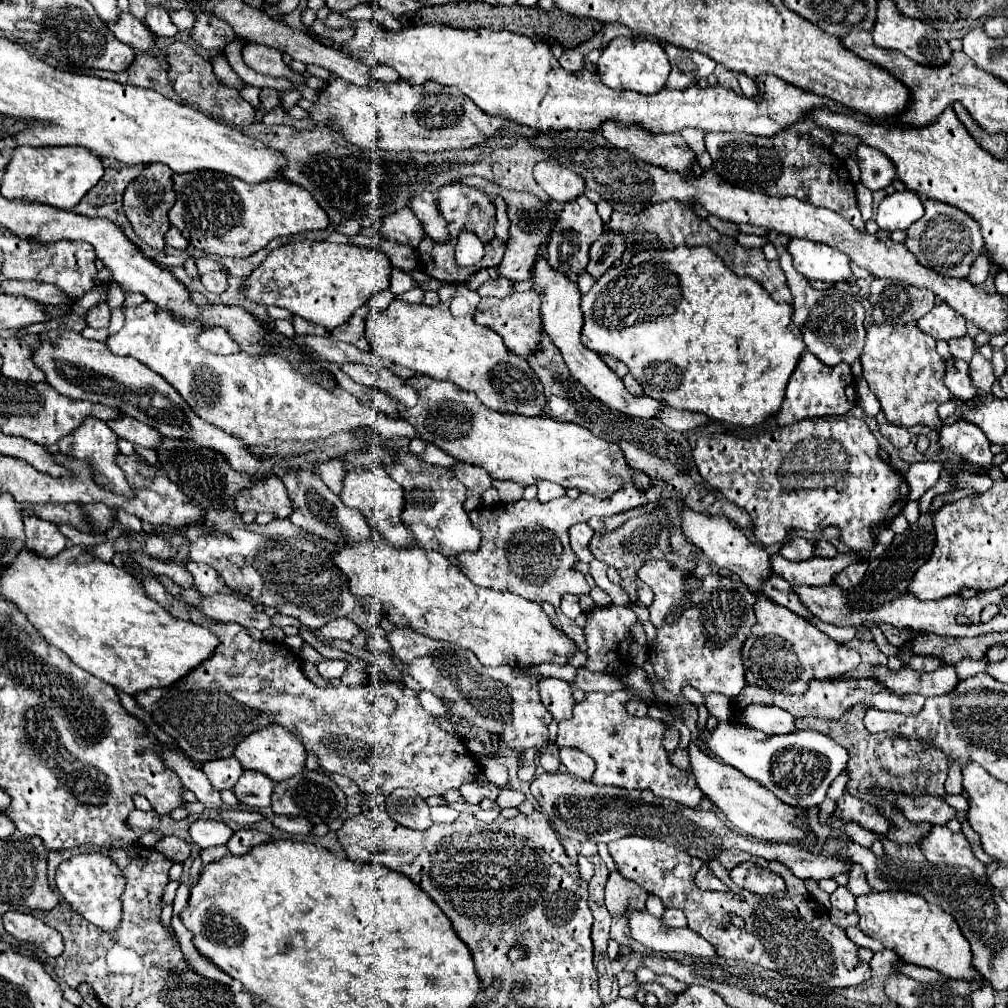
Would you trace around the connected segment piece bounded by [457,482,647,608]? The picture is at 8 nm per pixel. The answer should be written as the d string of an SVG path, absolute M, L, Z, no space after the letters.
M630 482L605 500L581 494L575 500L561 496L545 504L539 500L519 500L513 504L499 502L493 506L479 506L469 512L469 518L471 524L481 532L481 546L477 552L457 554L457 560L461 564L461 570L465 570L465 574L477 586L507 590L531 602L549 602L557 608L563 594L587 594L591 590L585 576L573 570L575 562L571 562L571 546L567 534L569 526L587 522L591 516L611 516L645 502L645 492Z

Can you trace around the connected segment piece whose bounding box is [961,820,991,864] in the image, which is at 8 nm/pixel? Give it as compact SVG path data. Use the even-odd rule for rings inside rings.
M963 820L963 822L961 822L961 832L963 832L963 834L965 834L965 838L969 840L973 854L975 854L975 856L977 856L981 862L989 864L989 862L991 862L991 858L989 858L989 856L983 852L981 842L979 842L979 838L977 838L977 832L973 832L973 828L969 826L969 822L967 822L967 820Z

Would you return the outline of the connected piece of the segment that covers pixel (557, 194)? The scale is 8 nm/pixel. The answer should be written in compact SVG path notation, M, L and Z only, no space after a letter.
M543 160L535 166L535 180L555 202L567 202L583 194L583 178L563 168L557 160Z

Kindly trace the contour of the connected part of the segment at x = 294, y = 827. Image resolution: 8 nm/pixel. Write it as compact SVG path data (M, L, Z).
M273 814L271 822L275 828L291 832L291 834L309 834L309 830L313 828L307 820L303 820L299 816L277 816L277 814Z

